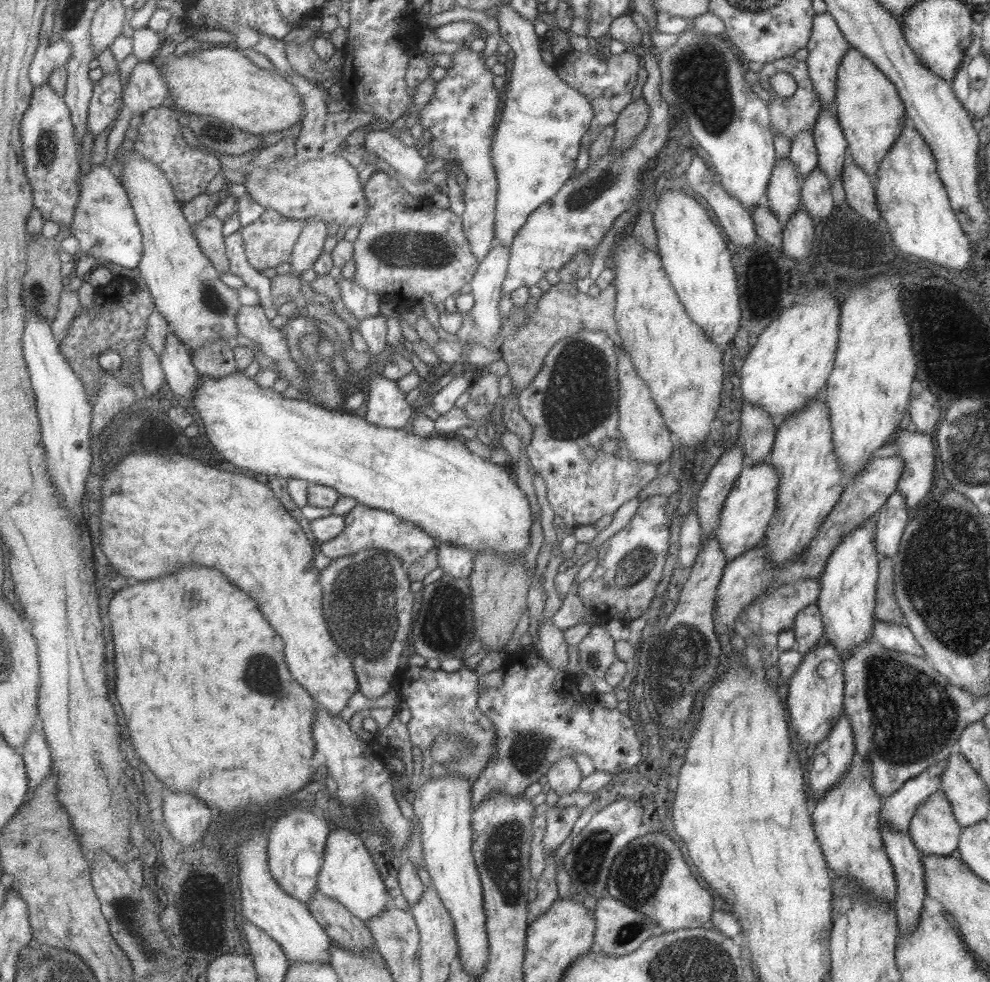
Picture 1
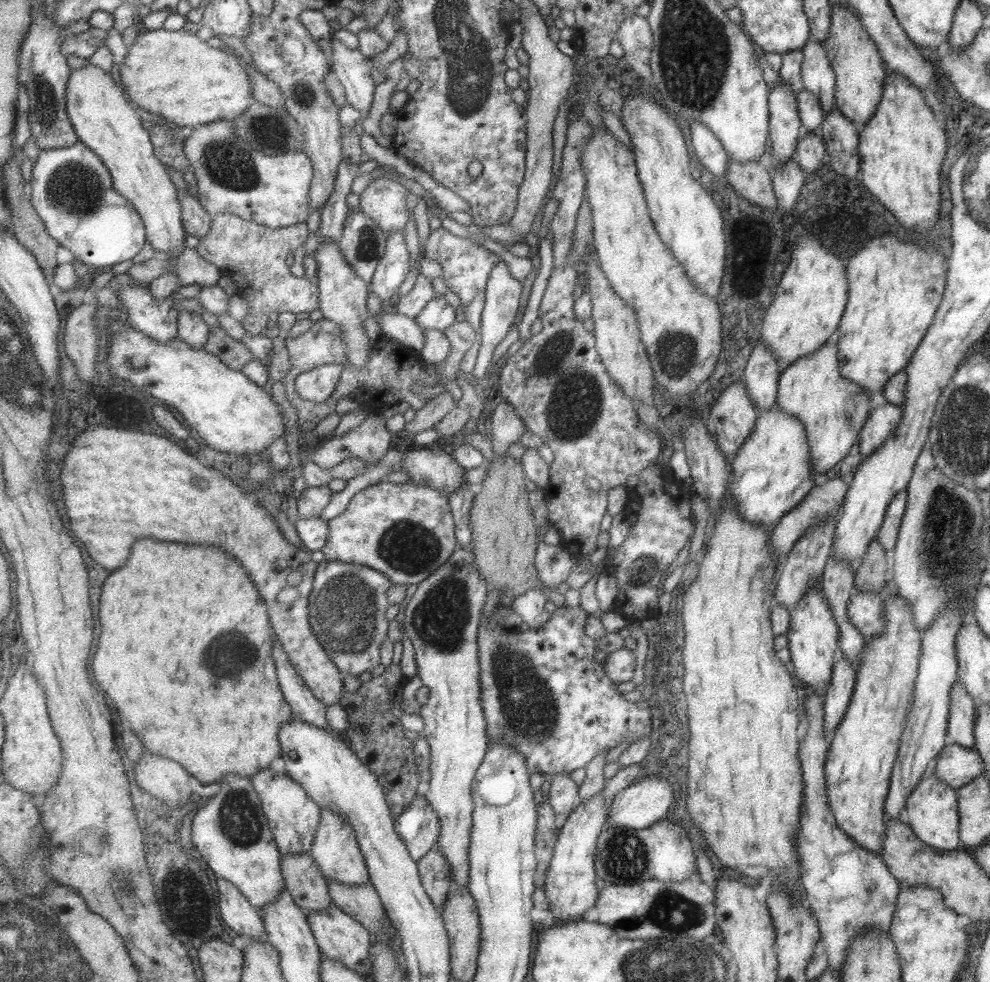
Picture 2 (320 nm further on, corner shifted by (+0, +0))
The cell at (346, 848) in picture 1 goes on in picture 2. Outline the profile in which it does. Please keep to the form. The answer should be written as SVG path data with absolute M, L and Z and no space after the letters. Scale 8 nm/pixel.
M321 809L320 818L320 826L313 838L310 853L319 871L326 879L333 880L341 886L361 886L361 884L369 882L366 864L351 826L333 810Z

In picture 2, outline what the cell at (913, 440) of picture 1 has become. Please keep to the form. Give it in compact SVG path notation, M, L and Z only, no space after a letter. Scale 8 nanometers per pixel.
M887 402L871 410L858 432L858 452L863 457L878 449L893 429L897 429L901 408Z

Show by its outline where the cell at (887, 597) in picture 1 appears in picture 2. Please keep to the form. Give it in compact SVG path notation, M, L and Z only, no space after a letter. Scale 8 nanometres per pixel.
M873 537L860 563L855 566L854 586L858 591L878 593L885 586L885 549Z

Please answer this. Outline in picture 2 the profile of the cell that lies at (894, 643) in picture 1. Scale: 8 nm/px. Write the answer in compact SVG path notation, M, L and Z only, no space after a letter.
M856 588L850 594L847 607L848 621L864 636L878 635L884 627L881 615L882 601L875 591L861 592Z

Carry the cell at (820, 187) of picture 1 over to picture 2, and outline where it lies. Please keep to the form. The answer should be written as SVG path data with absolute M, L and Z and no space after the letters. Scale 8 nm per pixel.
M801 131L801 136L797 139L790 158L797 161L805 175L819 169L826 161L825 157L826 150L823 141L819 140L813 132Z

